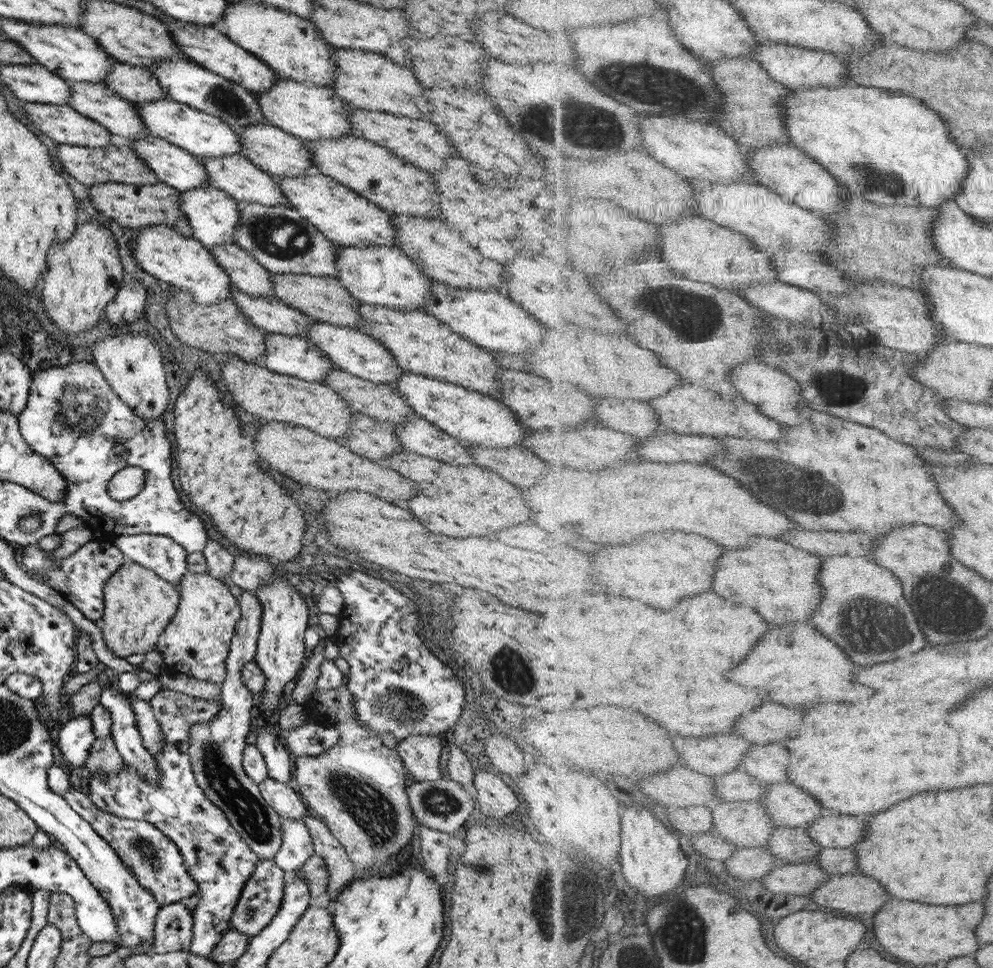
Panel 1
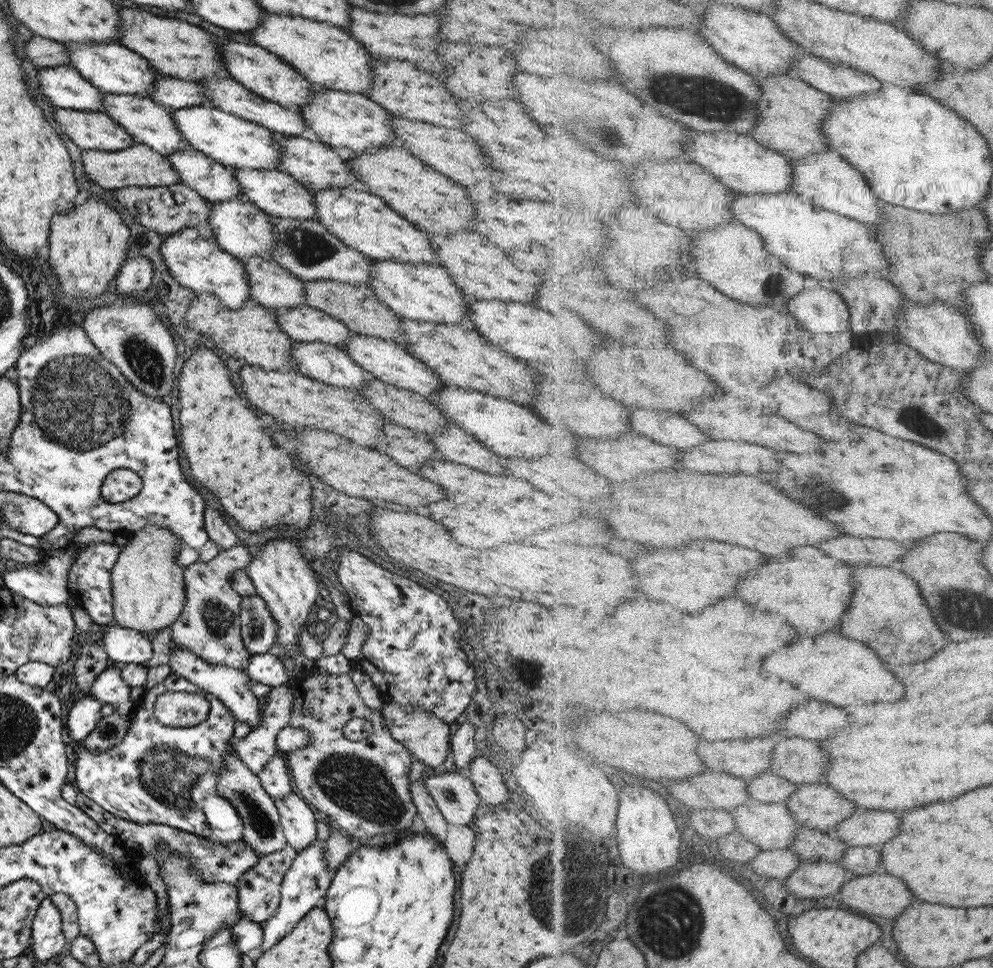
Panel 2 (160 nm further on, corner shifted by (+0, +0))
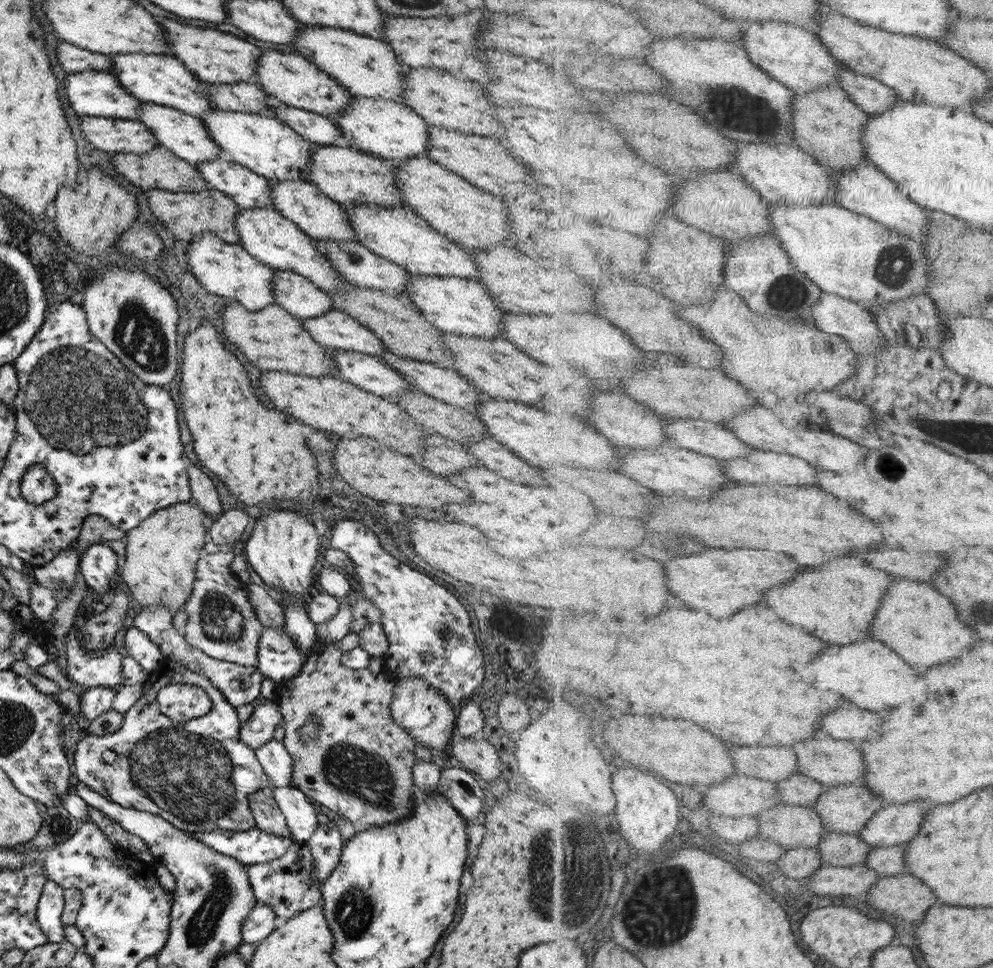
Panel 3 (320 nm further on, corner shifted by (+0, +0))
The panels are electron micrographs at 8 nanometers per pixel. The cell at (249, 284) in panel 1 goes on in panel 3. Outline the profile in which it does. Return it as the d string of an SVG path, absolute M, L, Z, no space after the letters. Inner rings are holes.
M276 270L272 280L273 303L298 319L321 316L332 310L332 300L309 279L289 270Z

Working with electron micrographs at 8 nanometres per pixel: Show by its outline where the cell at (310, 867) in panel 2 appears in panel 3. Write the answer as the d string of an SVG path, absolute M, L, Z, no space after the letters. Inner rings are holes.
M333 818L320 824L304 842L312 854L312 871L309 879L312 887L320 888L337 864L344 840Z

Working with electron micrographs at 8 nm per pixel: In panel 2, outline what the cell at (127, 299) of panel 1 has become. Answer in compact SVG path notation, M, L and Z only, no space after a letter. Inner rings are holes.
M125 254L115 278L116 297L131 297L139 294L141 290L151 287L153 269L151 260L145 256Z

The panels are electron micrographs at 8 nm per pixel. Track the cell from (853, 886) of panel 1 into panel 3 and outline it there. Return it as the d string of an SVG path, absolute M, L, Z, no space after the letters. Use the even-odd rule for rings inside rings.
M906 873L883 876L870 888L866 901L891 915L905 918L909 914L909 922L923 922L929 908L937 902L937 896L915 875Z

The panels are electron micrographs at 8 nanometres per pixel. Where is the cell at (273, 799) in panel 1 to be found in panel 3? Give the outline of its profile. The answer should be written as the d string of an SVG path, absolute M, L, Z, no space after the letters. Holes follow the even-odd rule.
M271 738L256 748L254 753L270 780L271 789L291 785L292 758L281 741Z

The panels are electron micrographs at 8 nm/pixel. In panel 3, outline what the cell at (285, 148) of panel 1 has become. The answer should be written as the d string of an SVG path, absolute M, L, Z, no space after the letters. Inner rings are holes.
M319 145L312 148L309 164L308 182L313 183L319 192L340 204L374 204L375 206L403 206L398 186L394 183L394 159L382 159L366 152L349 148L349 146Z

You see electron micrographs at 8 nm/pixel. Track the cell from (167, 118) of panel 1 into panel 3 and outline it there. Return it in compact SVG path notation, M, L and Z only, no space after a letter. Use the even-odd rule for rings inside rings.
M211 110L201 117L211 140L220 146L223 157L255 172L267 180L303 180L308 182L310 154L314 144L297 136L287 124L264 114Z

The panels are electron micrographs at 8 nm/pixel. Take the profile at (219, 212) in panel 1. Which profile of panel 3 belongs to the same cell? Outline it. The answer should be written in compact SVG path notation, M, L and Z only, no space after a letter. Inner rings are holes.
M241 208L240 214L235 217L234 227L239 238L237 246L263 264L304 276L324 293L348 286L348 282L330 265L326 254L311 244L310 236L273 208Z

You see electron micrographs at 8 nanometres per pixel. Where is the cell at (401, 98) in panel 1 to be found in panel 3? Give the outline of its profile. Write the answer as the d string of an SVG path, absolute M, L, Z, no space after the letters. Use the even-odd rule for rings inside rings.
M427 67L405 68L404 91L399 103L413 109L417 116L427 126L459 130L465 134L477 134L477 136L489 136L489 134L501 134L497 120L493 114L493 104L487 102L483 90L475 82L467 82L459 75L454 77L447 71L430 69Z

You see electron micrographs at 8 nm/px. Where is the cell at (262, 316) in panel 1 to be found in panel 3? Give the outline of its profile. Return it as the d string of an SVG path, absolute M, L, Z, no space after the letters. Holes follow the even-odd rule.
M329 310L315 318L301 319L304 329L326 350L357 351L371 356L384 353L383 343L367 327L342 310Z

